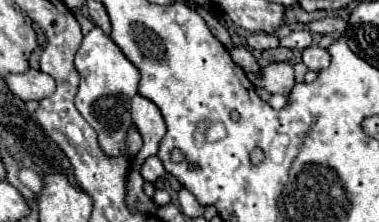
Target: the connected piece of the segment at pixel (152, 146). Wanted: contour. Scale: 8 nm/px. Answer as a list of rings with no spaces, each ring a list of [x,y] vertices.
[[[136,95],[132,99],[132,109],[130,111],[132,111],[132,121],[134,121],[136,129],[140,131],[142,139],[144,139],[144,145],[142,145],[140,153],[136,155],[134,165],[144,165],[144,161],[148,157],[158,153],[160,141],[166,135],[166,125],[164,125],[160,109],[142,95]]]

